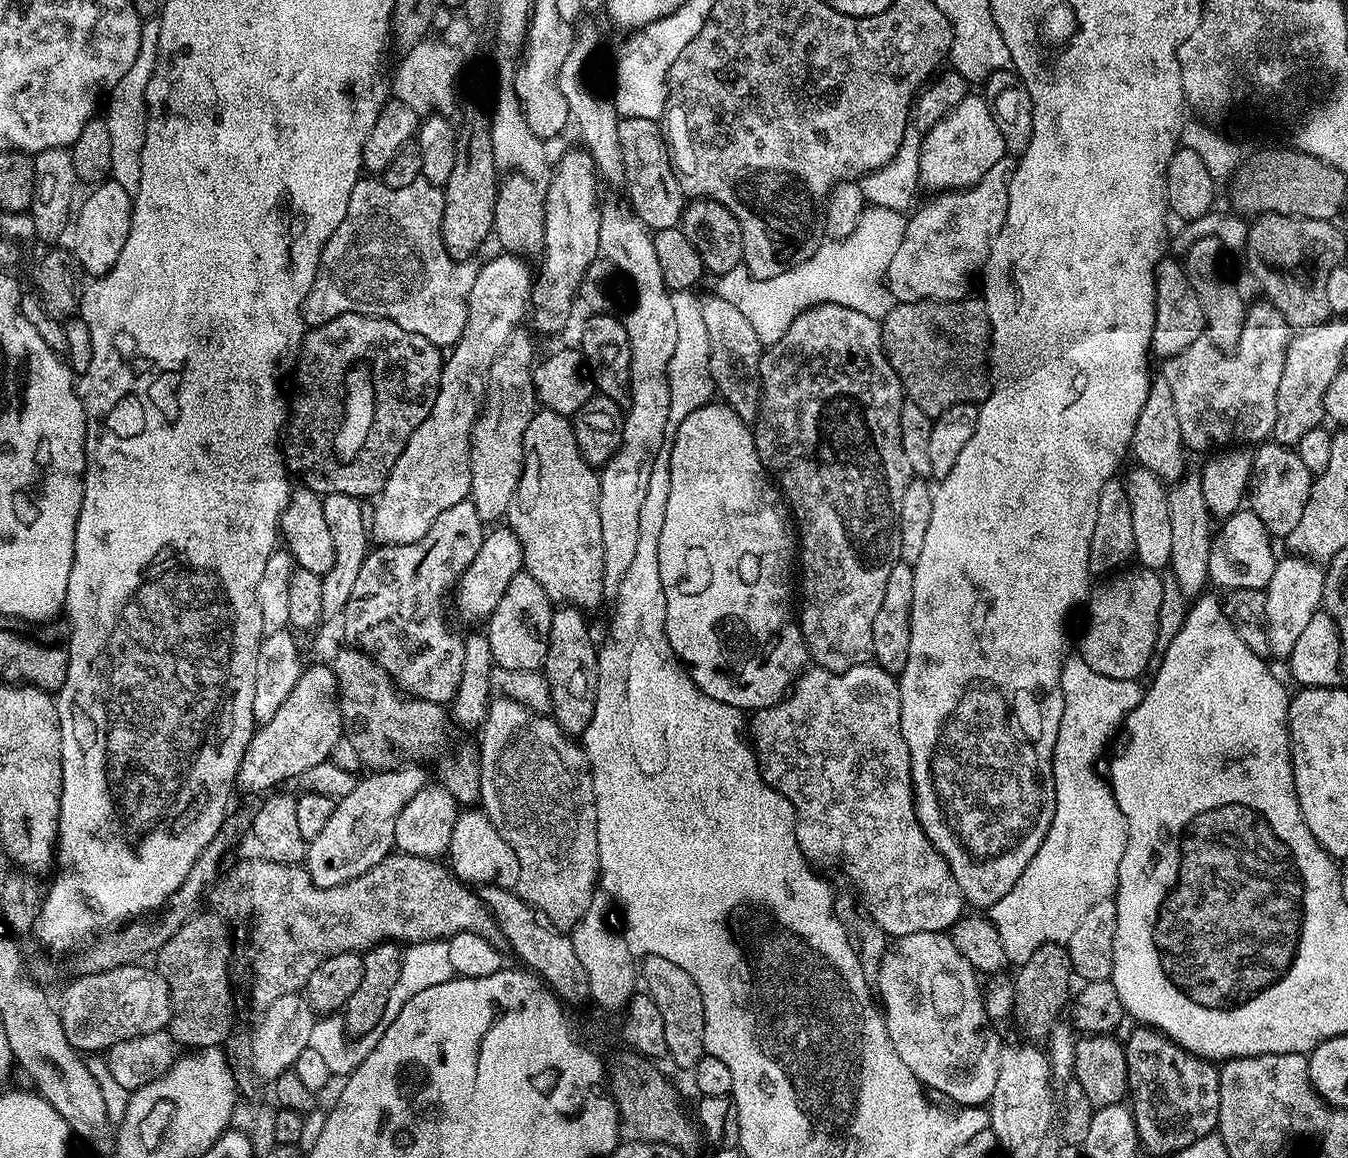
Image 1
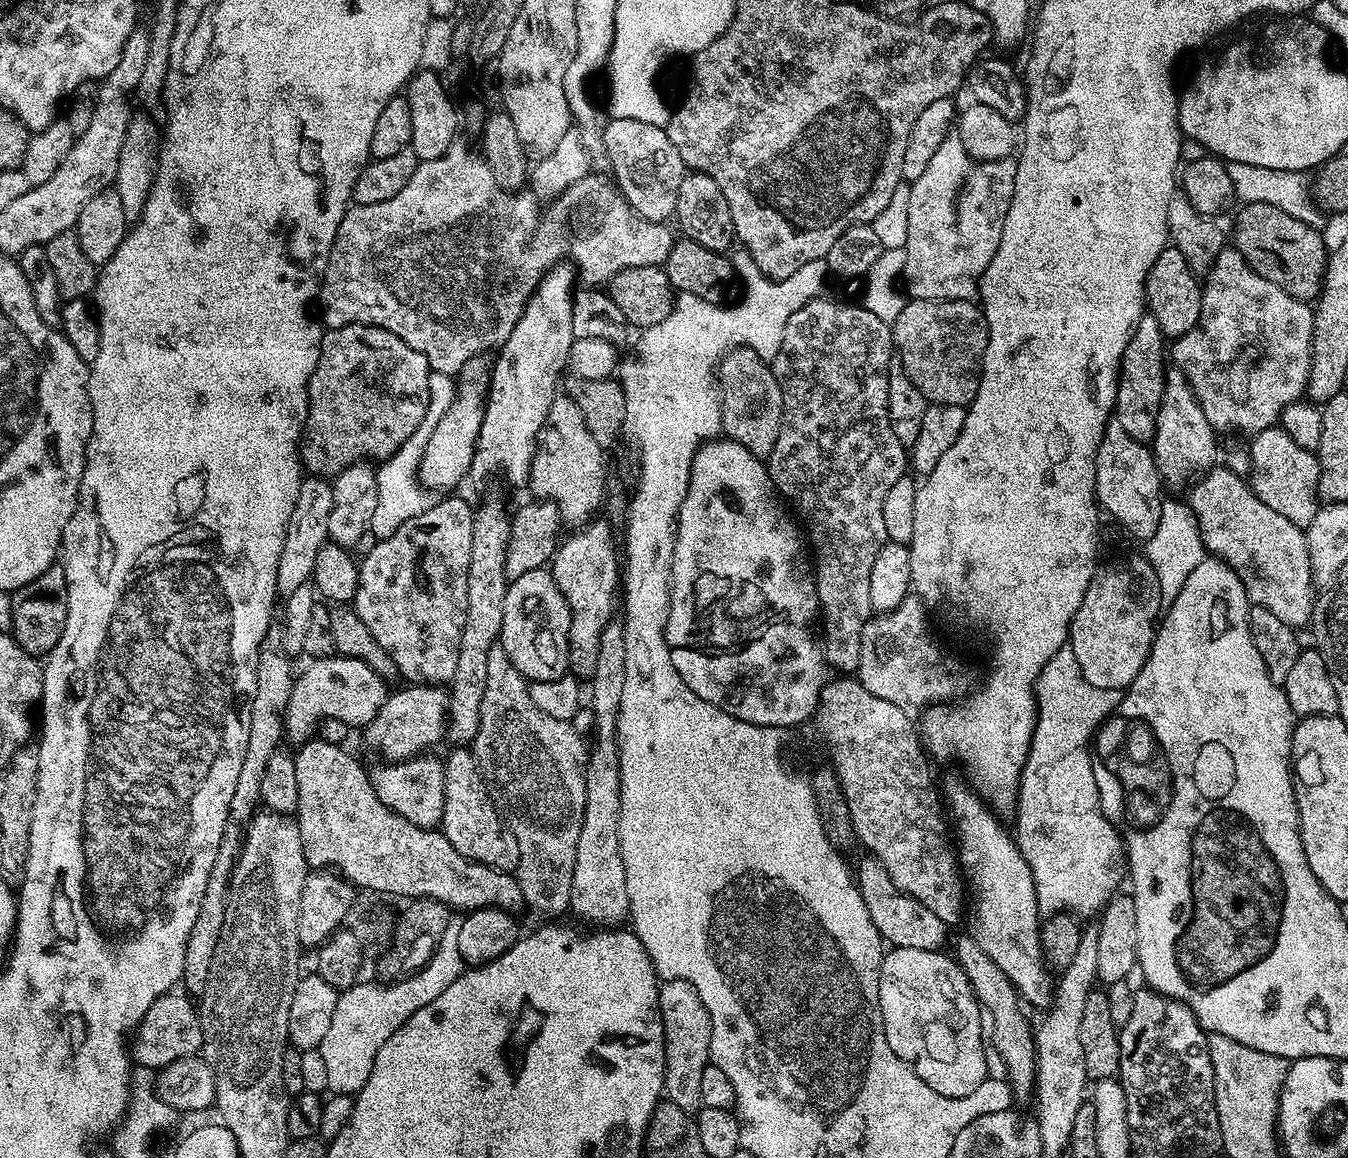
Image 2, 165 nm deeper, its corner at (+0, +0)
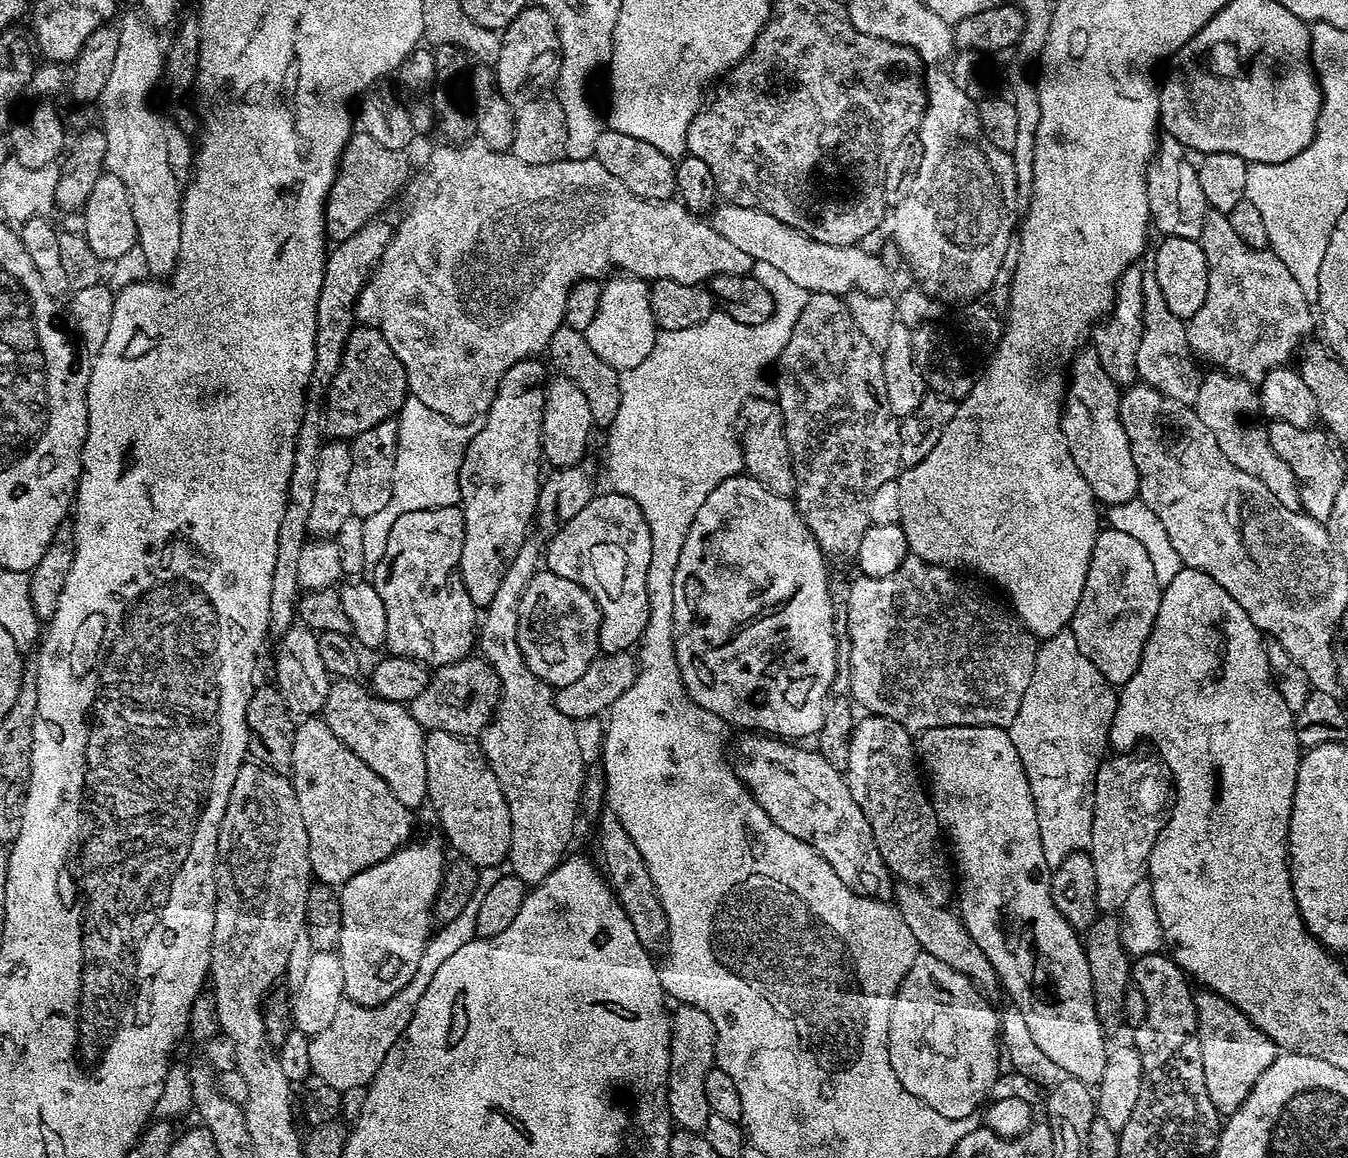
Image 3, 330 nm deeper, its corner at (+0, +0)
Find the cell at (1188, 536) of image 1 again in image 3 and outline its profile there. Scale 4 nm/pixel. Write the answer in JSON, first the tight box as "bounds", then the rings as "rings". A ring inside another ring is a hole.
{"bounds":[1137,270,1202,406],"rings":[[[1151,270],[1145,271],[1142,278],[1143,311],[1142,343],[1138,346],[1137,377],[1154,390],[1166,394],[1170,400],[1177,400],[1189,406],[1195,405],[1202,379],[1202,368],[1193,355],[1187,338],[1187,323],[1172,313],[1158,290],[1156,276]]]}

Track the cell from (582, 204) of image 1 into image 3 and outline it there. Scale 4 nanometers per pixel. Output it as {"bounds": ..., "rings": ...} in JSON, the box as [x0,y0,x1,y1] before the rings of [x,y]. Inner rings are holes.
{"bounds":[459,358,545,606],"rings":[[[529,358],[510,366],[506,374],[502,374],[502,382],[498,382],[498,390],[494,394],[494,402],[490,406],[486,419],[479,425],[480,432],[472,436],[472,441],[465,443],[464,454],[460,459],[460,500],[459,507],[464,513],[464,545],[460,559],[460,577],[466,586],[466,594],[470,594],[472,603],[486,606],[490,598],[498,591],[502,583],[502,574],[506,574],[506,566],[514,562],[514,554],[529,539],[536,515],[536,503],[540,493],[542,471],[542,414],[544,413],[544,376],[545,365],[536,358]]]}

